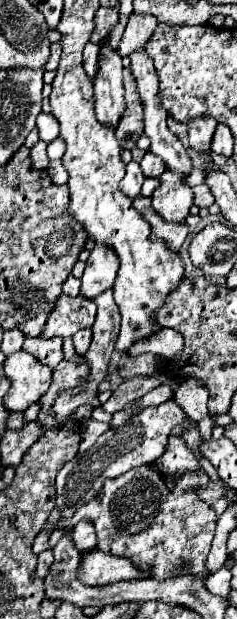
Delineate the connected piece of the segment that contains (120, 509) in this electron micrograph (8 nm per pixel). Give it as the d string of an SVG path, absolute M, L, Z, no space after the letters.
M153 464L133 468L125 476L107 480L101 496L79 508L73 518L59 520L57 528L71 528L79 520L91 520L97 530L97 550L133 560L137 568L149 572L155 580L179 576L183 566L191 566L191 574L207 576L205 560L215 536L215 510L205 502L201 504L197 488L209 482L207 474L185 474L179 478L177 488L171 492L165 478L153 468Z

